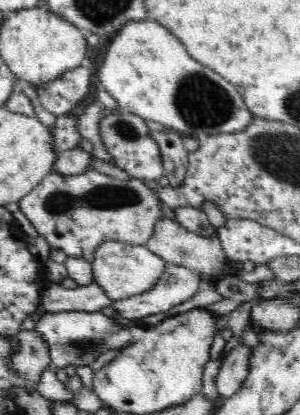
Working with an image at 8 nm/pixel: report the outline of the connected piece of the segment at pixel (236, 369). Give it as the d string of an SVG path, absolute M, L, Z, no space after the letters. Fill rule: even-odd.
M240 341L239 344L229 351L229 354L221 361L221 365L216 378L216 386L221 399L231 397L239 391L241 384L246 380L249 371L249 360L253 347L245 345Z

